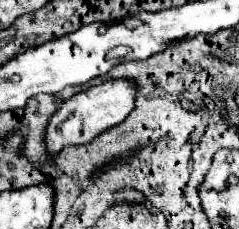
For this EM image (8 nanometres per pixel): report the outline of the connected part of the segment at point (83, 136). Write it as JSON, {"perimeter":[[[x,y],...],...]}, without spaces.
{"perimeter":[[[117,79],[117,81],[103,81],[97,87],[89,87],[83,93],[63,101],[47,125],[45,145],[51,155],[57,155],[67,145],[83,145],[93,141],[105,129],[119,125],[133,109],[137,97],[137,83],[131,79]]]}

